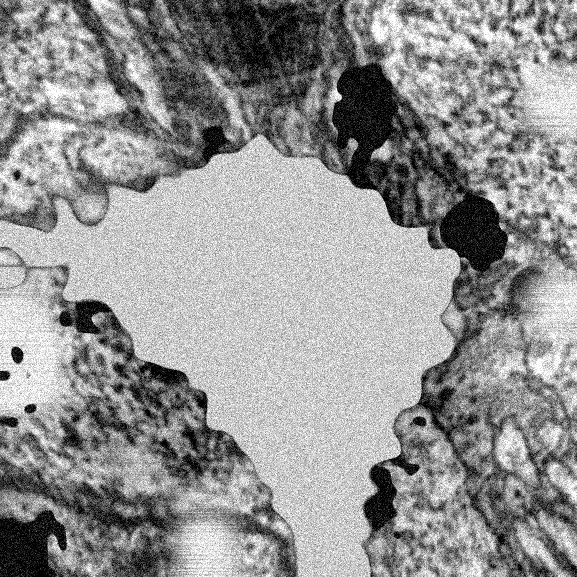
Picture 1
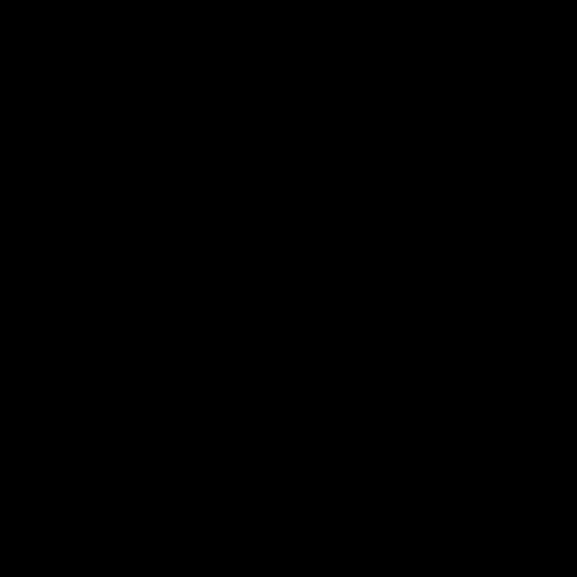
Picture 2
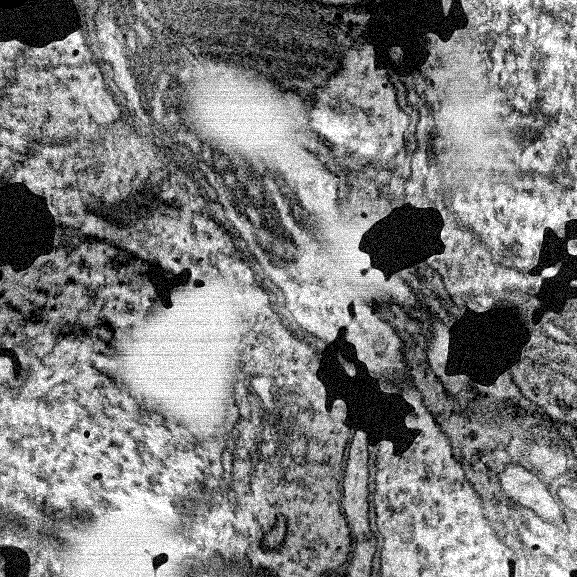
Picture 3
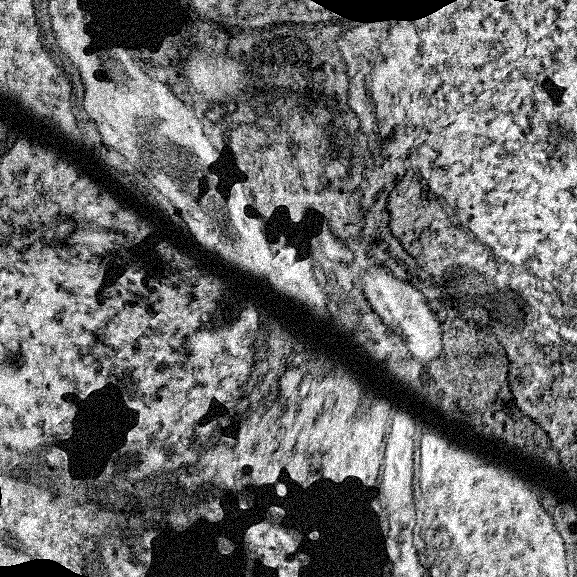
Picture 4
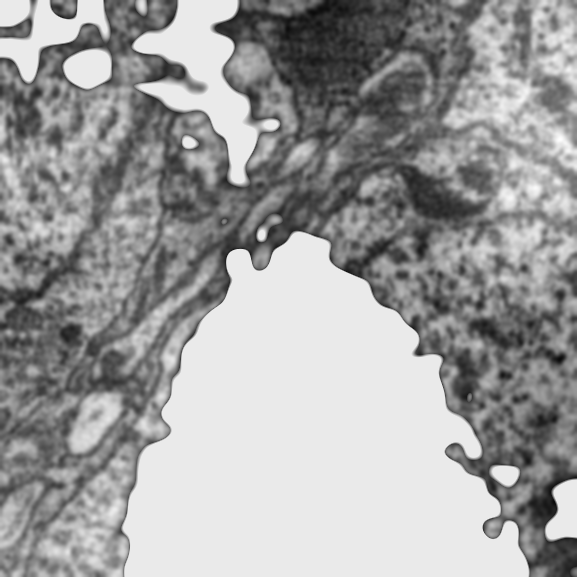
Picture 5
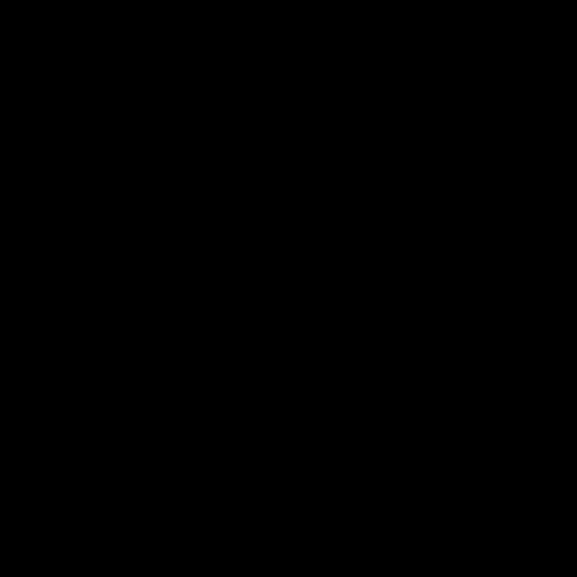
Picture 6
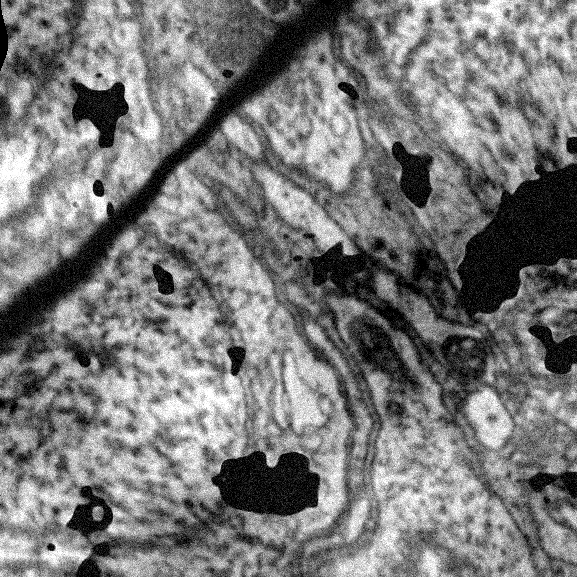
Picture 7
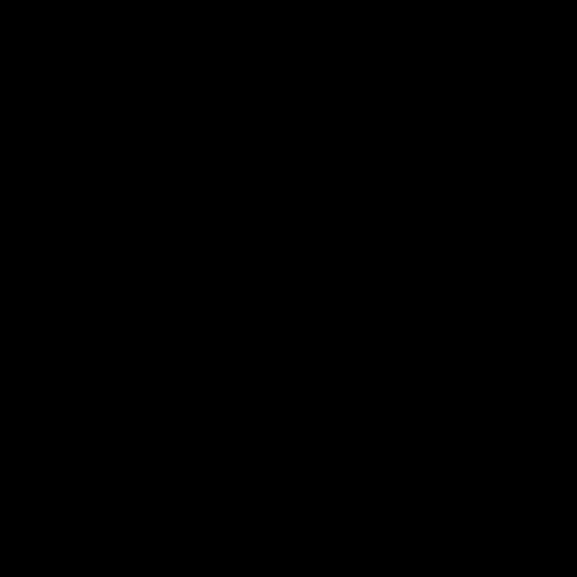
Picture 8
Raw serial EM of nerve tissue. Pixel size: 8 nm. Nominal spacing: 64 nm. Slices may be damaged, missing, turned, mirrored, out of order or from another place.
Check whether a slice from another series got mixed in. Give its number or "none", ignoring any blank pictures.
none

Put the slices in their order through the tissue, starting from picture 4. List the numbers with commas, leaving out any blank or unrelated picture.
4, 1, 3, 5, 7

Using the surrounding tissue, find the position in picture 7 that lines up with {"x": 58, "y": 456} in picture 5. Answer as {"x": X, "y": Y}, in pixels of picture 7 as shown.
{"x": 508, "y": 448}

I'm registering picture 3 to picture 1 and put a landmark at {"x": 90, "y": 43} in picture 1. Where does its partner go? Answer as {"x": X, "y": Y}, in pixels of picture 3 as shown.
{"x": 89, "y": 60}

